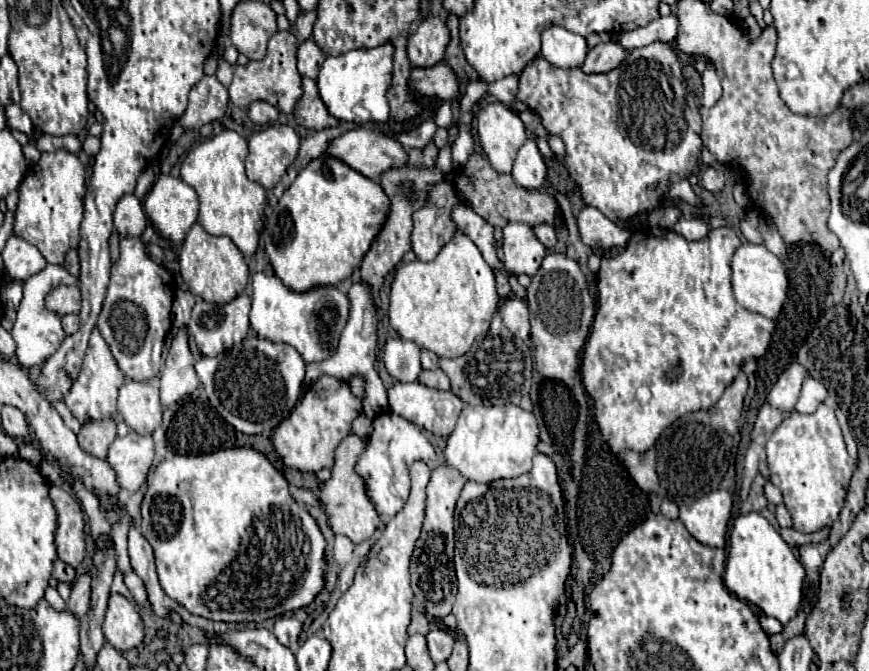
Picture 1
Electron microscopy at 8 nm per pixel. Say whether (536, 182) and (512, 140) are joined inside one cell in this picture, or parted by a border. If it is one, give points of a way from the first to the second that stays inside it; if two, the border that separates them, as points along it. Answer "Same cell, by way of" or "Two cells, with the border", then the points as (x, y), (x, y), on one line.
Two cells, with the border (511, 173), (519, 149), (524, 145), (524, 142), (526, 142), (526, 140), (530, 136)

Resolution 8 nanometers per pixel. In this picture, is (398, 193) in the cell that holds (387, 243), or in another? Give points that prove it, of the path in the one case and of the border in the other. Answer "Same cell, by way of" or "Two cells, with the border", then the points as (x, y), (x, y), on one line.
Same cell, by way of (400, 218)

